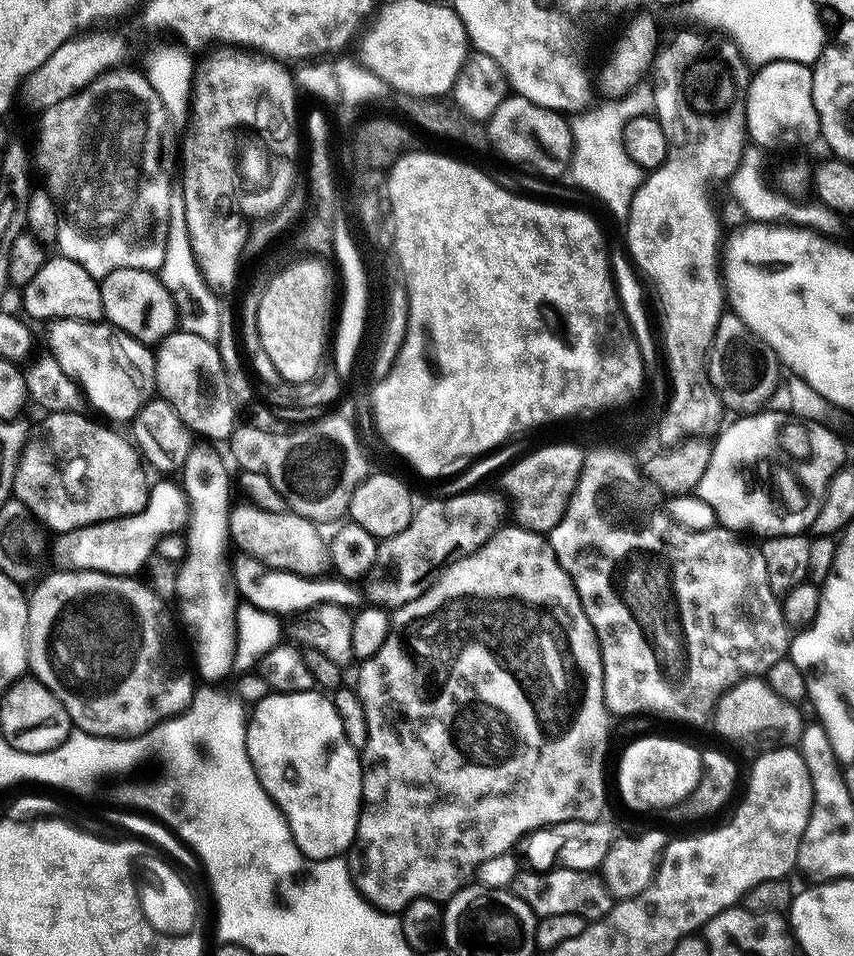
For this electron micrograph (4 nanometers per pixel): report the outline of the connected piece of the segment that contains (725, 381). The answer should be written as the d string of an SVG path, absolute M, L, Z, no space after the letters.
M734 314L720 317L714 330L712 345L708 351L708 377L712 388L720 396L725 409L732 414L751 414L759 412L767 405L777 384L781 383L782 365L776 359L772 348L762 342L749 330L746 322Z

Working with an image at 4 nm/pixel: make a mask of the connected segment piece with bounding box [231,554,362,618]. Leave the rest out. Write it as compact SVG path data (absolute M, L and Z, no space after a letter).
M240 554L237 557L236 564L234 560L231 565L232 579L236 581L237 593L247 603L253 604L263 612L274 612L281 618L292 618L301 612L309 612L310 609L317 608L319 604L336 604L339 608L352 610L361 603L361 589L347 580L298 576L293 572L267 568L252 556Z

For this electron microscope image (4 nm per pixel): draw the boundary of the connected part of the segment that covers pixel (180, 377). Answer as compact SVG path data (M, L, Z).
M177 330L160 341L155 352L154 388L159 399L170 402L170 406L178 410L178 418L182 418L182 422L186 422L197 437L205 436L208 442L231 441L232 432L238 426L238 405L228 385L226 370L215 343L198 338L198 334Z

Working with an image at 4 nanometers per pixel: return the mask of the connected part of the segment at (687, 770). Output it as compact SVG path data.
M644 736L636 740L620 756L620 769L616 772L616 784L620 787L620 796L628 808L636 812L652 812L655 808L667 810L680 804L698 786L700 777L701 749L687 744L684 740L671 740L668 736Z

